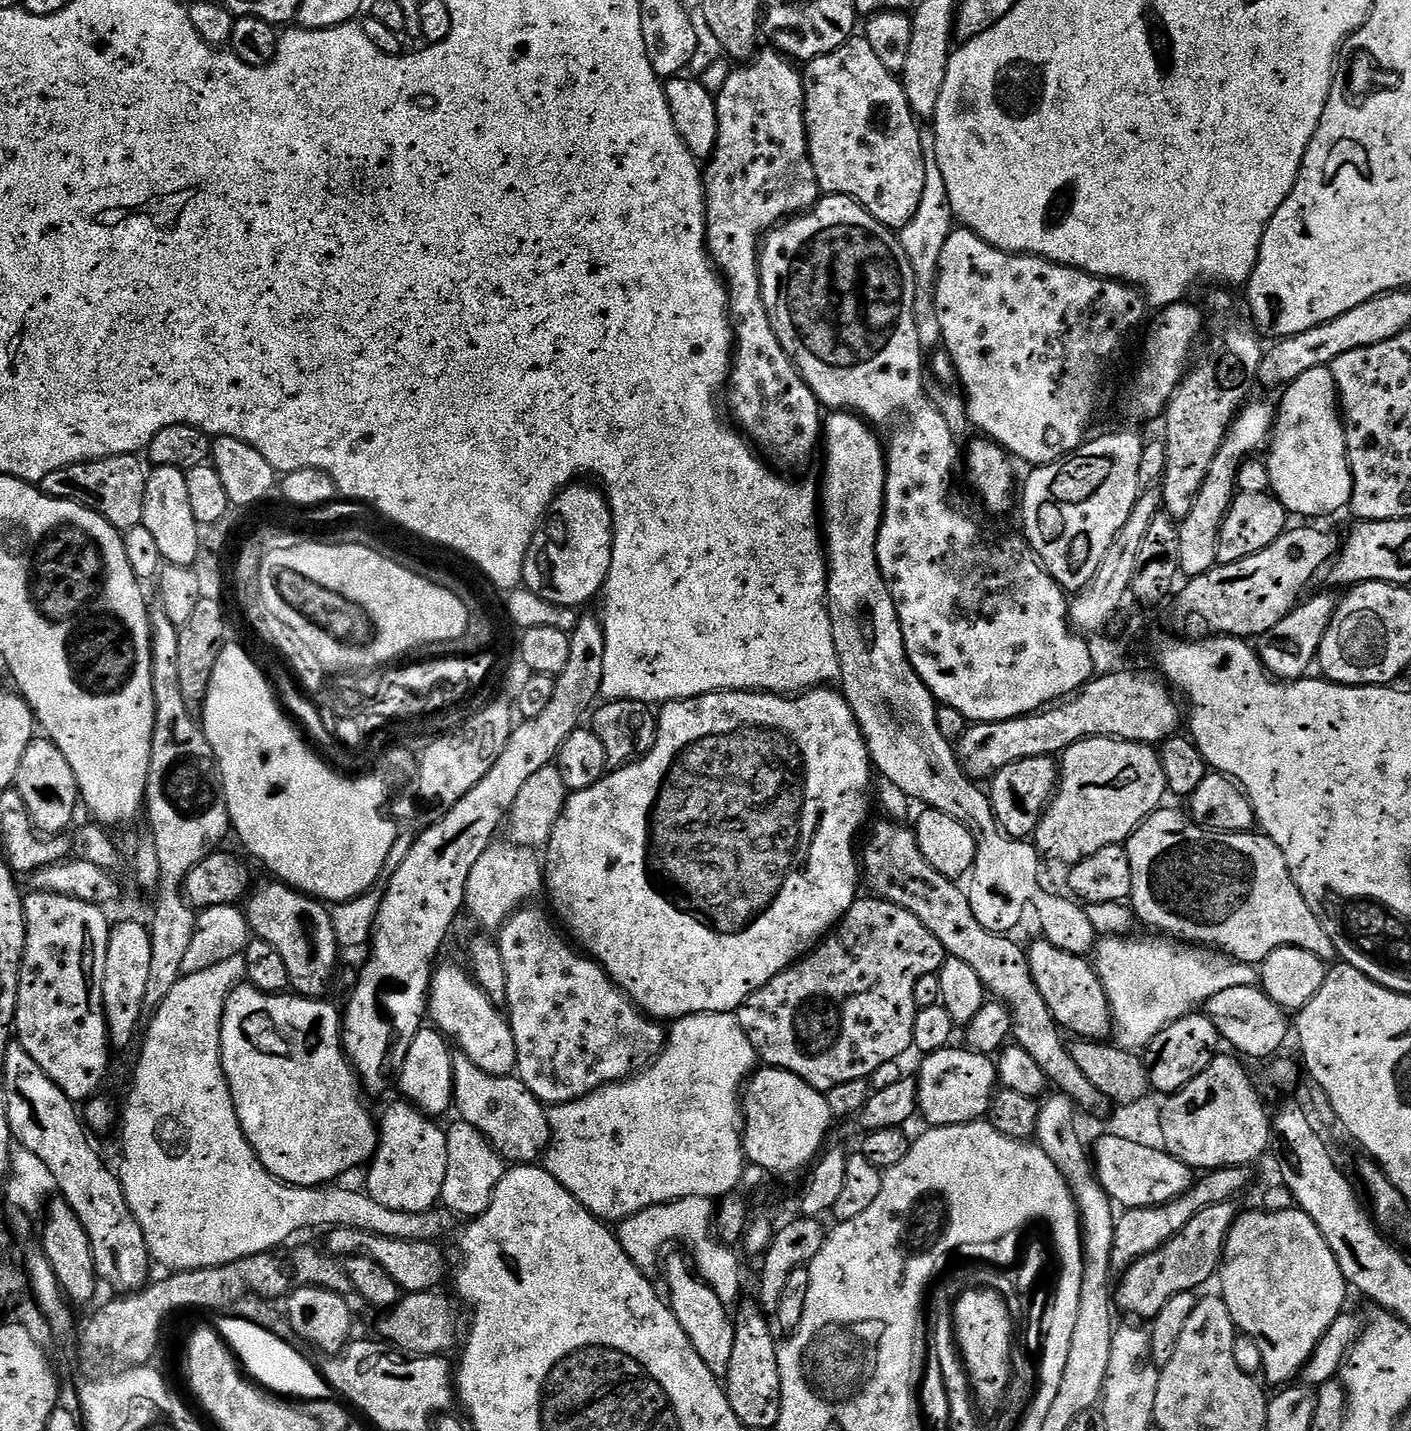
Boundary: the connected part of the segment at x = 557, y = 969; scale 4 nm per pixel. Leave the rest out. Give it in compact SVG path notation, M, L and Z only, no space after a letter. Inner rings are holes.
M531 906L521 907L509 916L503 925L498 929L498 943L502 950L502 962L506 962L506 1019L514 1034L514 1046L516 1047L516 1072L518 1079L531 1090L545 1106L553 1104L565 1104L574 1102L578 1098L588 1096L594 1090L598 1090L607 1084L617 1084L619 1080L626 1080L637 1072L644 1071L653 1060L659 1056L664 1049L666 1039L666 1028L661 1021L653 1020L644 1015L637 1008L636 1003L628 997L614 981L606 974L606 970L601 964L597 964L591 956L583 951L577 950L566 939L565 933L554 923L553 917L543 912L540 908L530 908Z

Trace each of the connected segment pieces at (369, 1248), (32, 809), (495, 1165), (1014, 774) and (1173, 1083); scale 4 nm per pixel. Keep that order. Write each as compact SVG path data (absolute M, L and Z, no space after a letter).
M333 1227L327 1233L327 1251L337 1258L368 1256L378 1262L390 1278L400 1287L401 1293L430 1292L441 1287L440 1279L448 1272L448 1260L442 1249L432 1240L403 1240L389 1236L375 1236L373 1232L363 1232L357 1228Z
M34 738L26 748L18 766L14 791L23 798L37 829L48 836L65 833L76 814L76 808L80 806L74 772L66 756L47 738Z
M456 1118L452 1125L447 1125L448 1133L446 1152L446 1182L442 1182L440 1204L449 1213L457 1212L463 1218L475 1218L485 1212L494 1198L494 1190L498 1190L498 1182L502 1182L506 1171L506 1161L494 1150L492 1143L470 1122Z
M1053 757L1022 758L1018 762L1010 762L1010 766L1002 766L996 775L991 777L990 799L992 812L1000 831L1014 840L1023 840L1035 833L1044 809L1048 807L1058 787L1058 764Z
M1189 1014L1178 1018L1178 1022L1167 1024L1146 1046L1148 1053L1142 1059L1148 1065L1148 1083L1151 1091L1171 1094L1181 1092L1187 1084L1194 1082L1206 1066L1221 1051L1222 1039L1213 1022L1205 1014Z

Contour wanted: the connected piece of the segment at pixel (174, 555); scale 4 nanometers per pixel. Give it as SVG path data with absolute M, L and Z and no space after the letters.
M174 466L153 467L149 471L142 526L150 530L150 535L158 542L158 550L162 550L167 563L190 568L193 567L202 549L200 543L202 528L194 518L194 510L190 510L190 494L186 494L184 474Z

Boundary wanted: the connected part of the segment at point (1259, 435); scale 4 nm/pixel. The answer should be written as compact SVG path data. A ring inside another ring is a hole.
M1256 400L1245 403L1228 429L1222 446L1202 482L1202 490L1198 490L1198 498L1194 498L1194 506L1184 520L1179 521L1180 571L1185 577L1201 576L1215 568L1218 561L1216 551L1220 541L1220 527L1228 508L1232 505L1233 496L1237 495L1236 475L1245 460L1263 453L1272 439L1272 427L1276 424L1277 405L1268 400Z

